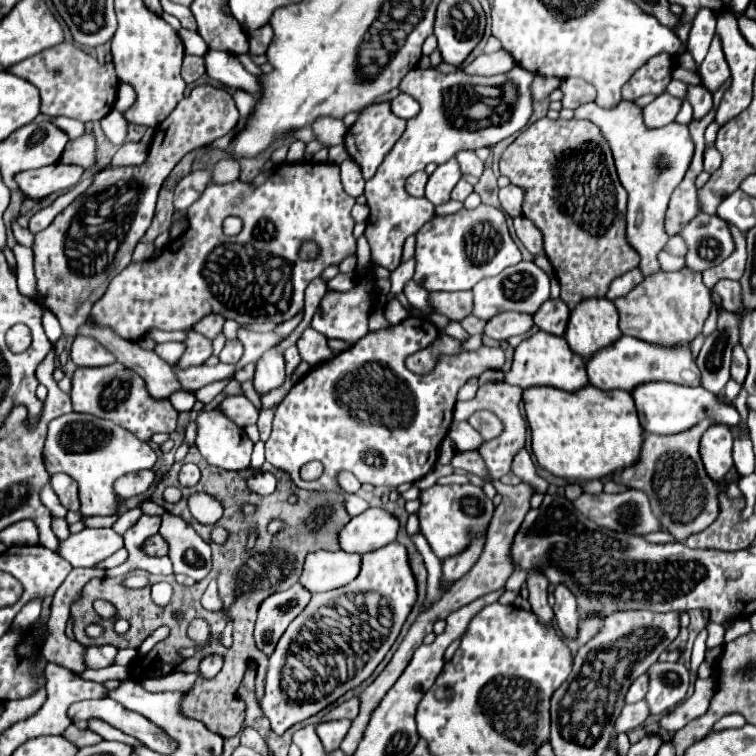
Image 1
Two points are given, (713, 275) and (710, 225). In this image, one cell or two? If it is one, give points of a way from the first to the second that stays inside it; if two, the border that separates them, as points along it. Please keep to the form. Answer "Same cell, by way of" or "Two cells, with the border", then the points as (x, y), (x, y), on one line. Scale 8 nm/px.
Two cells, with the border (701, 273), (723, 262), (735, 250), (735, 242), (727, 222)

